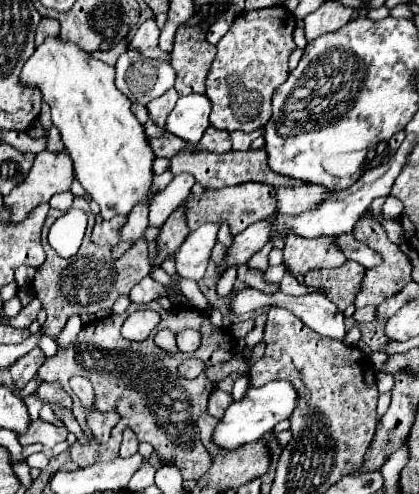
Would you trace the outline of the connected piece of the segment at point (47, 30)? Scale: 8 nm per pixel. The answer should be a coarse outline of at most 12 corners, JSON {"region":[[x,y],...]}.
{"region":[[41,17],[35,29],[35,45],[45,37],[58,37],[60,24]]}

